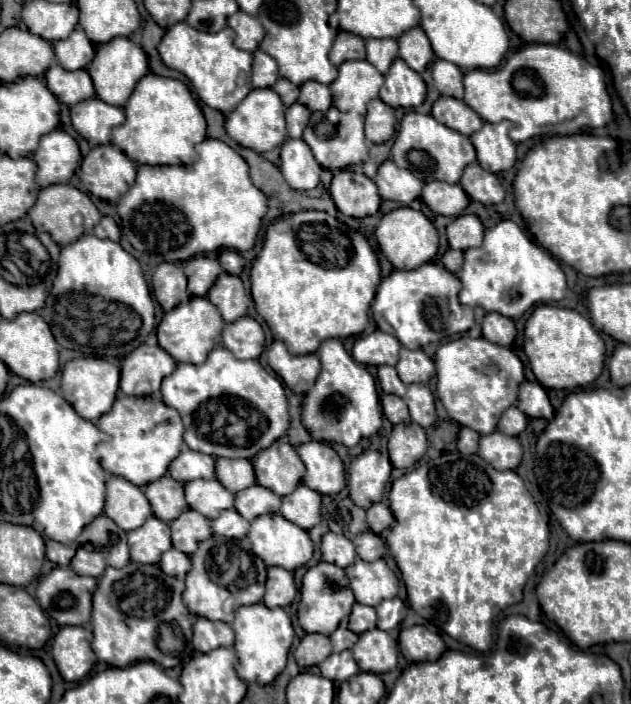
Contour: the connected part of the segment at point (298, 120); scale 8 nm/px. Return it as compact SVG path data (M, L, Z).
M296 102L290 108L286 108L286 126L288 126L288 138L300 138L302 130L306 128L310 120L310 110Z

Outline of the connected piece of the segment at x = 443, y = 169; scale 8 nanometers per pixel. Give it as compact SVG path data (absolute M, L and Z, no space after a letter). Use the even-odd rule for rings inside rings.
M406 112L404 118L400 120L400 130L398 130L398 136L392 146L392 160L400 168L414 172L414 176L418 176L424 182L426 180L444 180L444 182L456 184L460 180L464 168L476 160L476 152L466 136L436 122L430 114Z

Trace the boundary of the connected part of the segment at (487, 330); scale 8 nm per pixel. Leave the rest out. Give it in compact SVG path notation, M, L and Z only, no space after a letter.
M486 314L482 322L482 336L500 346L510 346L516 336L516 328L514 322L502 314Z

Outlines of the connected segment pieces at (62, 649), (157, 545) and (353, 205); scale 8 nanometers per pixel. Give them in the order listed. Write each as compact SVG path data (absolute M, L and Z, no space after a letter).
M62 626L52 642L54 662L66 682L82 680L94 666L96 654L90 648L92 632L84 626Z
M150 516L146 524L128 532L130 558L140 564L158 564L160 556L172 548L170 526L156 516Z
M340 170L334 174L330 196L342 214L354 218L378 214L378 208L382 204L374 180L352 170Z

